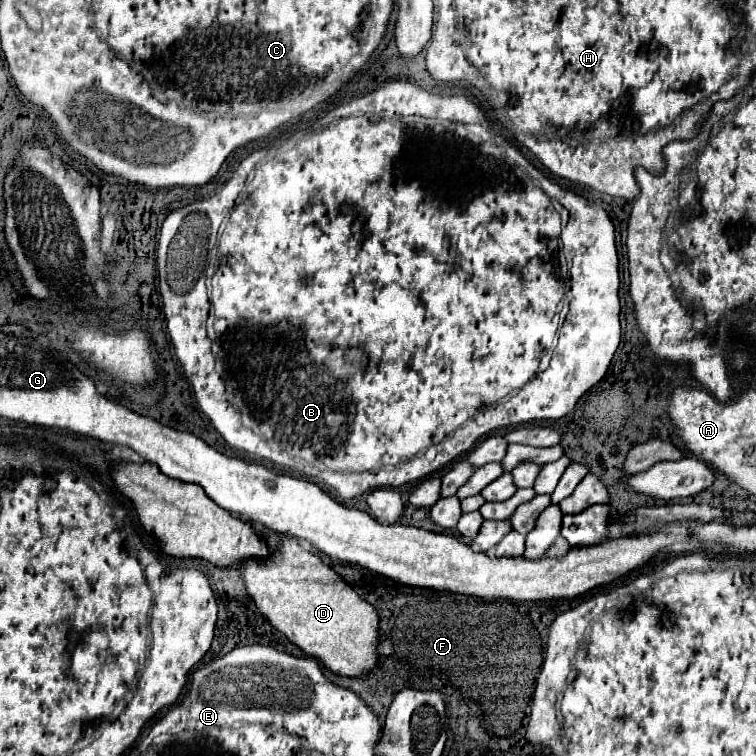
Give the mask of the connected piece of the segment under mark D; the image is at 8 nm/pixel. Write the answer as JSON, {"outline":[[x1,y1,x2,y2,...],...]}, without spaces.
{"outline":[[262,532,262,538,266,540,270,548,270,556,266,558,246,558,240,562,240,574,246,584,248,596,254,600,258,612,276,628,280,630,292,644,296,644,302,652,306,652,312,658,322,660,322,664,340,676,360,676,362,672,368,672,372,666,376,666,378,652,378,614,376,610,362,600,354,588,338,576,330,566,326,566,320,556,304,550,296,538,288,534,276,534,276,532]]}

